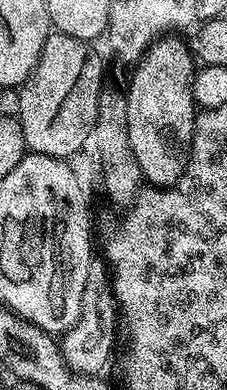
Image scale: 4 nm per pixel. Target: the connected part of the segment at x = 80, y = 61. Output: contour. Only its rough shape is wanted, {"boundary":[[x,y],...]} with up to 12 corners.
{"boundary":[[51,31],[20,85],[28,152],[56,156],[48,124],[74,94],[89,41]]}

